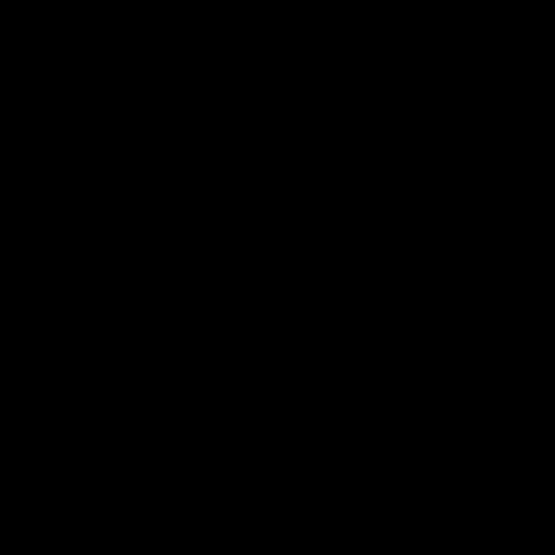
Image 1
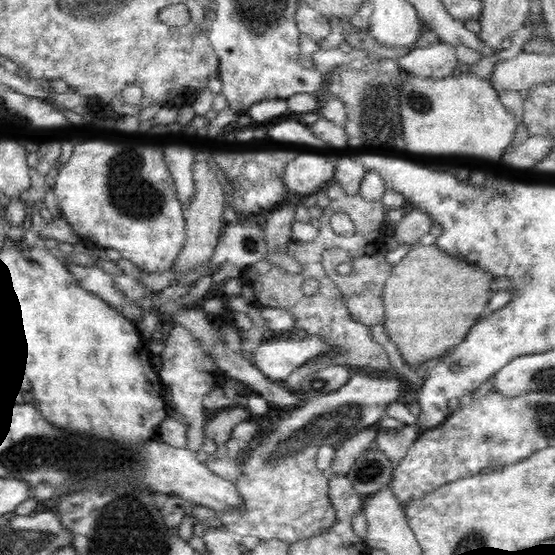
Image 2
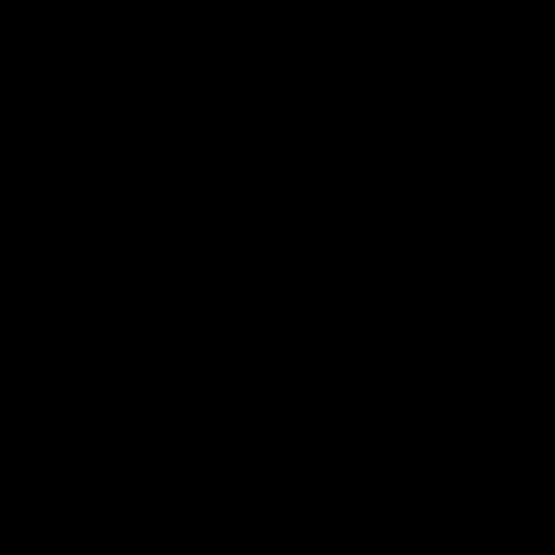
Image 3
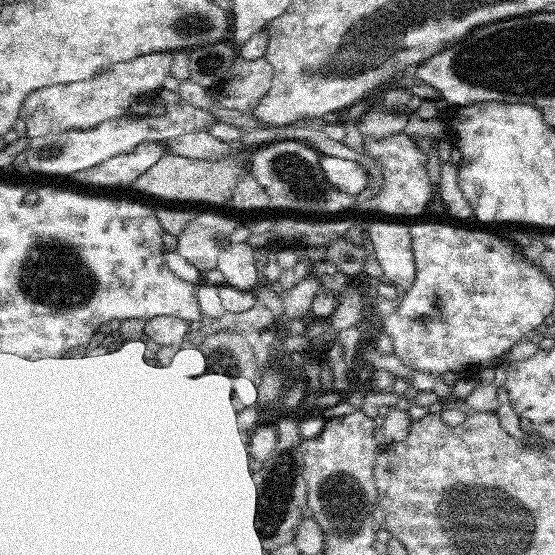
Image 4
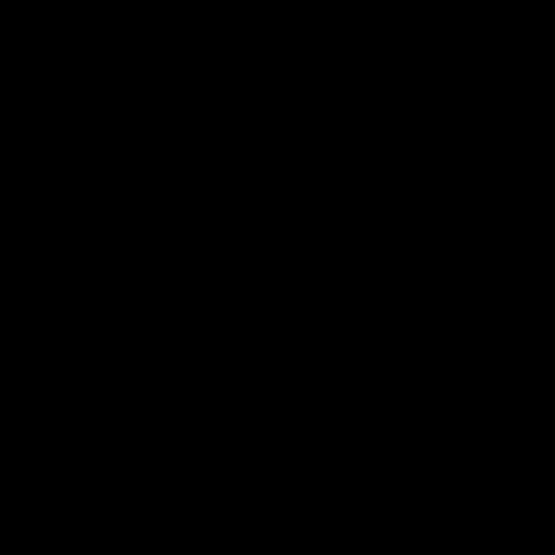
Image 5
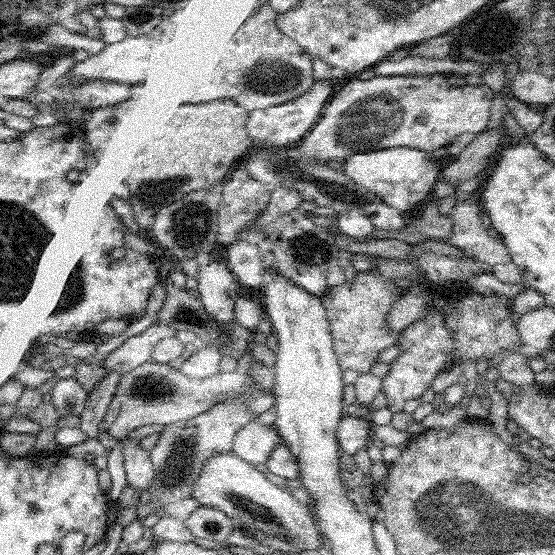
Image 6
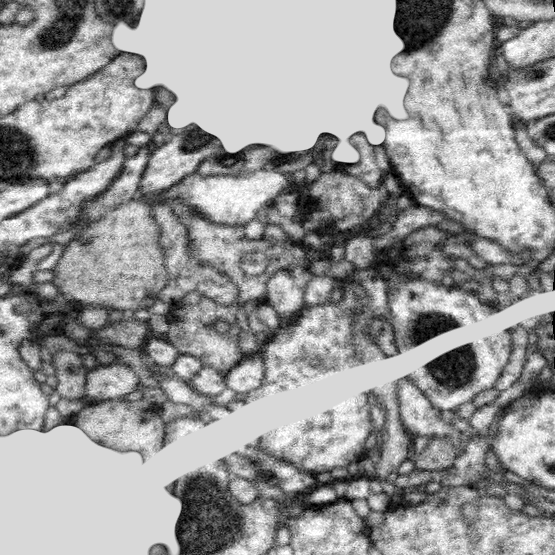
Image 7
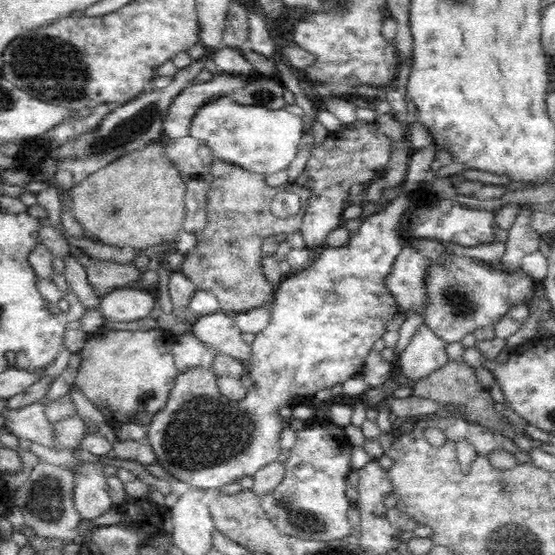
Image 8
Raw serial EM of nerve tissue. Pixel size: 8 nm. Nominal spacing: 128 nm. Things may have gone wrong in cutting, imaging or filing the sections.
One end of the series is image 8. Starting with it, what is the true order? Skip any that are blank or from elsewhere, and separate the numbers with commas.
8, 7, 2, 4, 6

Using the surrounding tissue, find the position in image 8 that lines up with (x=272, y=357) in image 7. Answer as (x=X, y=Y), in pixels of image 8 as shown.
(x=290, y=298)

